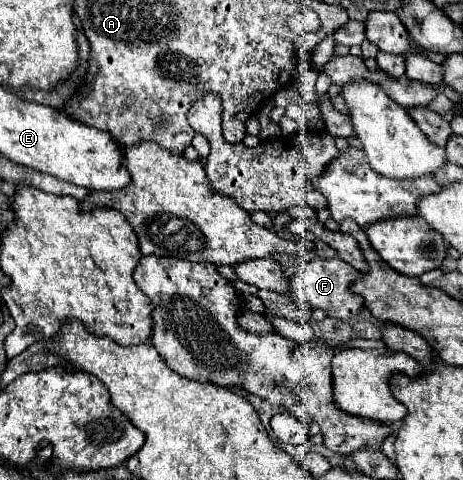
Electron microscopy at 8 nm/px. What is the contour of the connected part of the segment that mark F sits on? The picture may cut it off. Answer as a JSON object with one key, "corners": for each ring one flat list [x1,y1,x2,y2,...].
{"corners":[[315,258,313,264,309,264,305,270,297,272,291,278,291,298,301,306,307,304,311,308,321,308,327,312,327,316,347,320,357,316,363,308,363,298,351,292,351,284,355,282,355,278,359,278,359,272,341,258,333,258,333,260]]}

